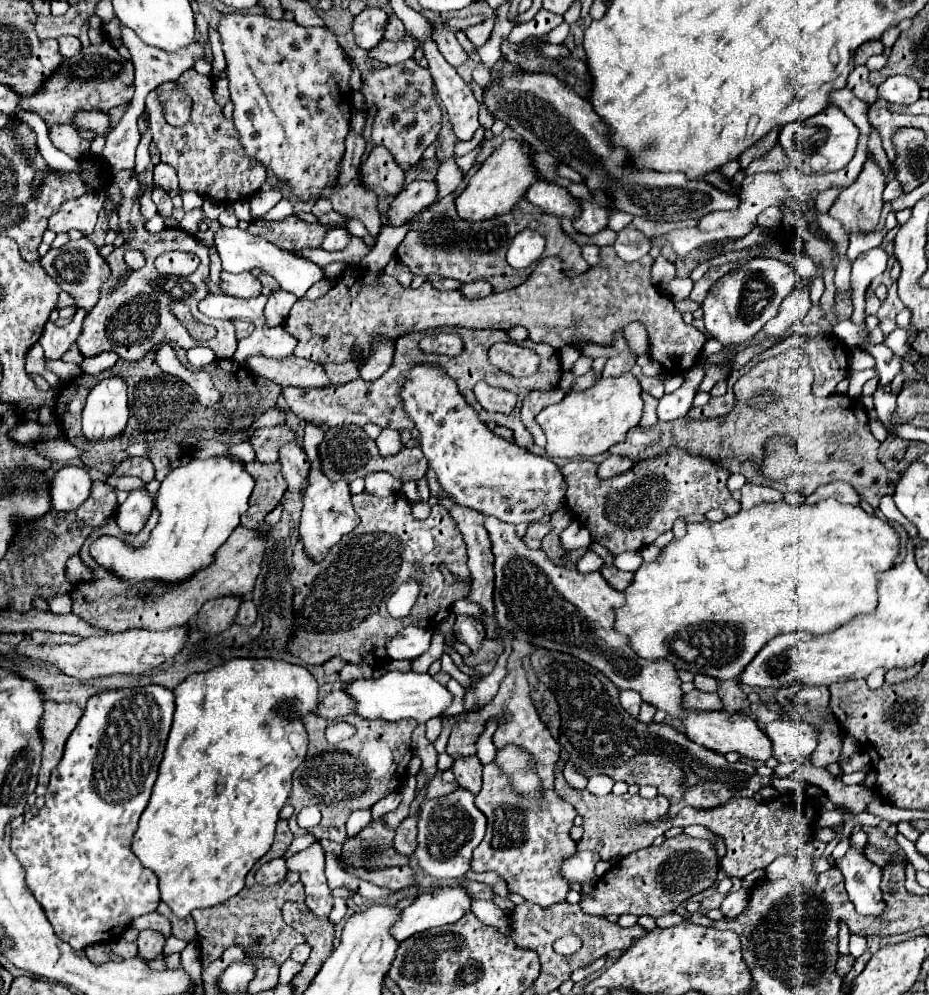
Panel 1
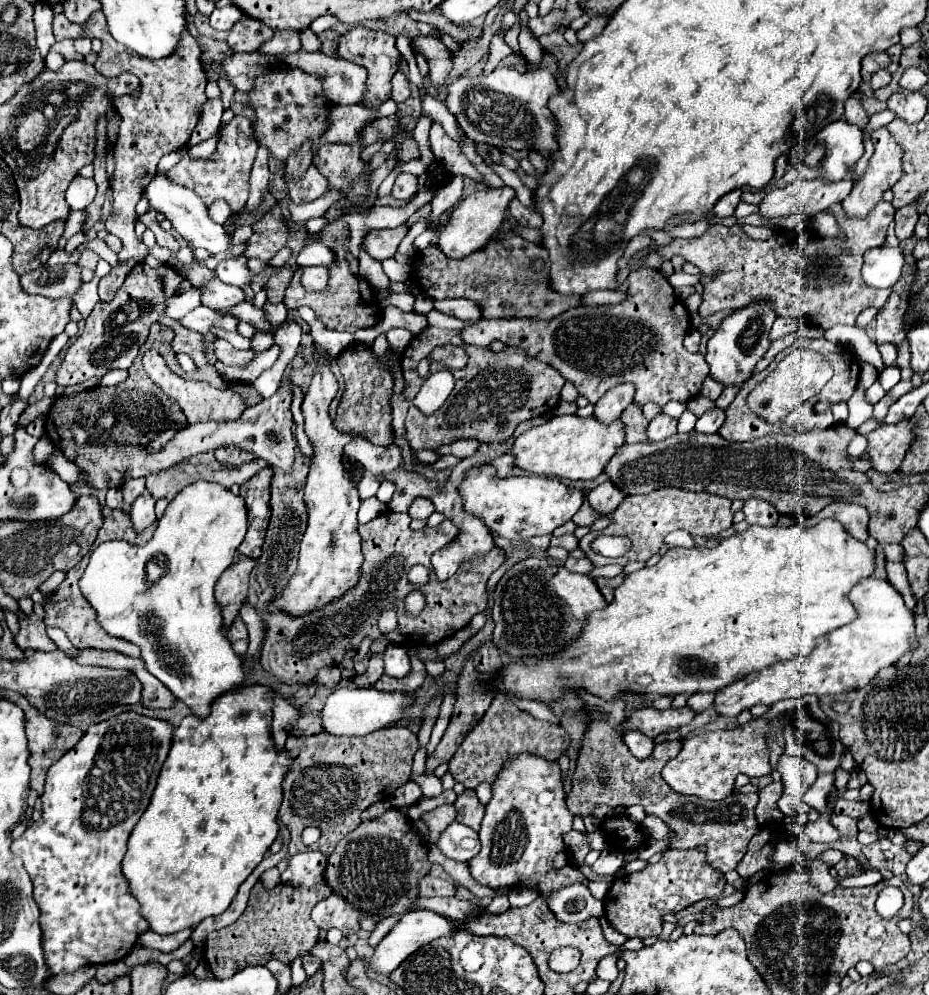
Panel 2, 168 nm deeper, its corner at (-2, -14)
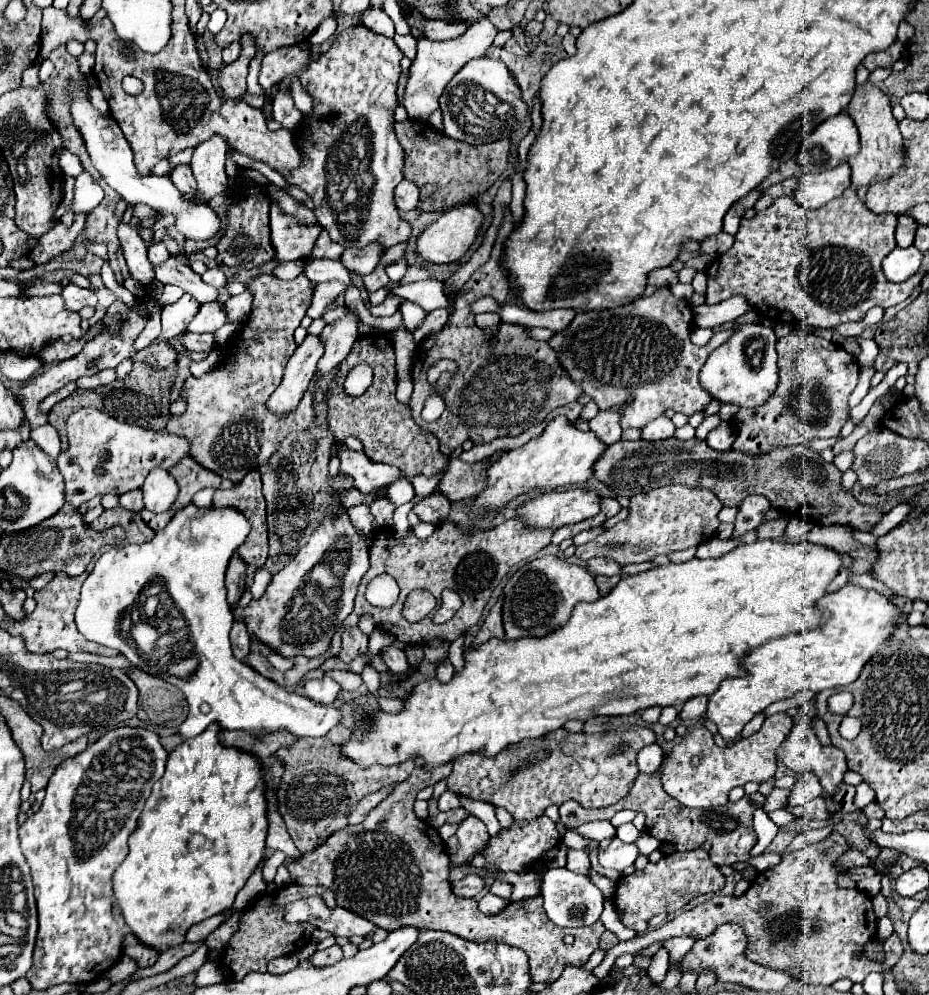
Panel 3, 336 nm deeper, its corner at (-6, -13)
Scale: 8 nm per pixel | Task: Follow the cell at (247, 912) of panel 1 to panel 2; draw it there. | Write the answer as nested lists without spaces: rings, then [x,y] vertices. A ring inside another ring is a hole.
[[[258,881],[250,893],[246,911],[238,917],[238,921],[208,935],[204,947],[204,961],[208,963],[216,979],[232,977],[248,965],[264,965],[270,959],[292,963],[300,953],[310,953],[310,949],[318,941],[320,929],[310,919],[310,911],[318,901],[330,895],[330,887],[318,887],[310,891],[280,883],[274,889],[266,889]]]

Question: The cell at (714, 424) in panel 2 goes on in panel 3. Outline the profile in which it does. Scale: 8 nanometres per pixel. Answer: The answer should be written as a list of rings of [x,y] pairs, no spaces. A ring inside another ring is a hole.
[[[720,422],[720,426],[714,428],[714,430],[708,434],[706,442],[708,442],[710,448],[714,448],[714,450],[730,450],[734,438],[736,438],[736,436],[734,436],[734,430],[732,430],[730,422]]]

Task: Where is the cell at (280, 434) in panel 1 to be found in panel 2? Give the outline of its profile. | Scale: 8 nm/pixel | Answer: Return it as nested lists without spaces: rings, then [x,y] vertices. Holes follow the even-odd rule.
[[[208,451],[208,453],[198,453],[190,459],[184,459],[182,463],[178,463],[176,467],[170,467],[170,471],[156,471],[156,473],[150,473],[146,475],[146,489],[150,489],[150,493],[154,495],[154,499],[166,499],[166,501],[172,501],[174,495],[178,495],[178,491],[182,491],[184,487],[188,487],[190,483],[196,483],[196,481],[210,481],[210,483],[220,483],[222,487],[232,487],[234,483],[236,485],[242,485],[246,483],[252,475],[256,475],[260,469],[268,467],[266,461],[262,459],[254,459],[242,467],[236,467],[236,469],[228,469],[228,467],[222,467],[216,459],[214,459],[214,453]]]

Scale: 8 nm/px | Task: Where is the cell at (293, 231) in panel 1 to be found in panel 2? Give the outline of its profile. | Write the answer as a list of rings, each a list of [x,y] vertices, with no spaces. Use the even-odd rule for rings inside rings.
[[[274,205],[270,211],[266,211],[264,217],[252,225],[252,229],[254,229],[254,233],[248,239],[248,247],[244,251],[246,257],[256,257],[256,259],[268,261],[288,241],[288,229],[282,223],[280,205]]]

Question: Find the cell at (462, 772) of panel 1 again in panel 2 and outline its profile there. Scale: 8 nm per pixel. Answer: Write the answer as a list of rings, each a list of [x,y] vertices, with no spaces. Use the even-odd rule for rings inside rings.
[[[464,791],[456,803],[456,821],[458,823],[466,823],[468,827],[472,827],[474,831],[480,831],[480,823],[484,817],[484,807],[478,803],[478,797],[474,791]]]

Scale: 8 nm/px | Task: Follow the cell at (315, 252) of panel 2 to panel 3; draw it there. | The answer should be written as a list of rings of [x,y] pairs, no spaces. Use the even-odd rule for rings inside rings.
[[[292,260],[292,262],[282,262],[276,270],[274,270],[274,276],[280,276],[280,278],[296,278],[298,272],[302,272],[306,266],[304,260]]]

